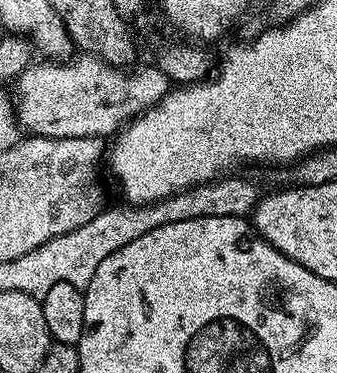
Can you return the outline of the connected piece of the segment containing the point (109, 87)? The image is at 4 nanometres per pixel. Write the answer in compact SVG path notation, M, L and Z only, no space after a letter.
M90 53L78 56L66 60L35 60L17 76L17 114L28 135L41 138L111 136L131 119L156 106L172 89L171 79L158 65L151 64L130 74L132 70L111 66Z

